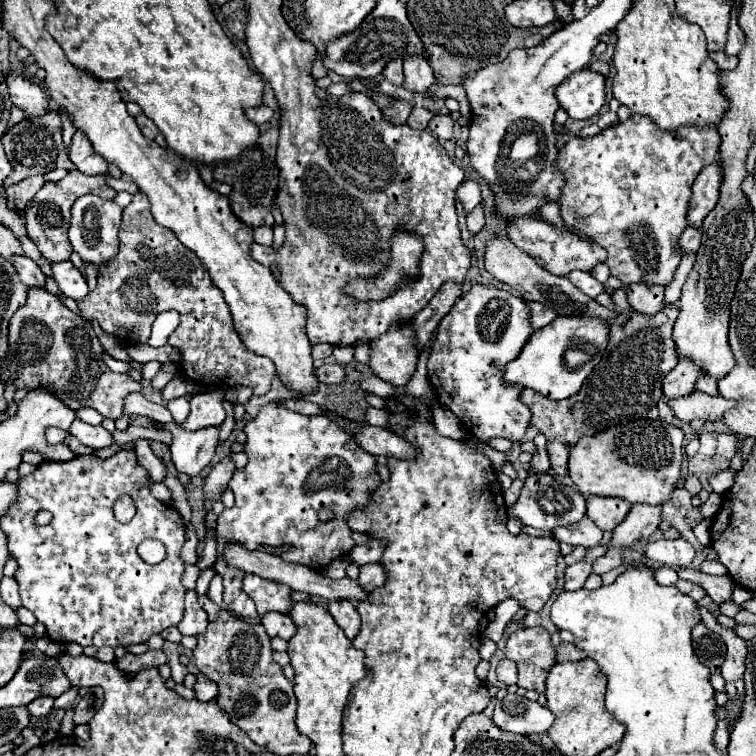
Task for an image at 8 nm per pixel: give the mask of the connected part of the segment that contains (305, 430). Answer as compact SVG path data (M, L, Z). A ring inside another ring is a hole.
M273 402L263 406L261 412L245 424L243 432L247 434L243 452L249 460L243 470L235 470L233 480L229 482L229 488L235 492L235 506L219 514L217 540L237 540L249 550L255 550L261 544L281 548L281 558L285 562L305 564L313 570L325 568L331 560L349 554L355 542L351 538L353 530L347 526L347 518L357 508L367 508L381 484L375 456L365 452L353 436L343 432L325 416L303 416L279 408ZM321 508L329 508L333 518L321 522Z

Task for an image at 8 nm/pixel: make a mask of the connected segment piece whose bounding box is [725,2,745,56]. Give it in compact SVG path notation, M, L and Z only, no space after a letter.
M733 4L733 12L731 12L731 26L729 26L729 38L725 44L725 54L727 56L739 56L743 44L745 44L745 32L739 28L737 24L737 14L739 14L739 4Z

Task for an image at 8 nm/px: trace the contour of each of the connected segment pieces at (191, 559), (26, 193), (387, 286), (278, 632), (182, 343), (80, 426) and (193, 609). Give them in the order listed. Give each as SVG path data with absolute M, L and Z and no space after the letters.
M187 526L187 542L185 542L183 550L181 550L181 558L185 560L185 564L197 564L197 560L199 560L197 544L199 544L199 538L197 538L195 528Z
M31 176L31 178L25 178L13 186L9 186L5 192L7 192L7 208L11 212L21 212L27 202L35 196L35 192L43 186L43 176Z
M399 232L391 238L391 264L375 282L349 282L345 292L353 294L357 300L379 300L391 294L399 282L411 280L417 276L417 264L421 258L421 240L419 236Z
M269 612L261 618L261 624L265 626L267 634L273 638L273 636L279 636L283 640L291 640L297 632L297 626L293 624L293 620L287 616L287 614L279 614L279 612Z
M137 192L133 196L133 202L123 210L123 220L119 228L119 252L113 256L107 264L101 266L101 272L97 276L97 286L87 294L85 300L77 302L79 312L83 318L93 318L99 322L99 328L113 338L123 340L125 346L133 344L147 344L151 336L151 326L159 312L163 310L177 310L181 314L181 322L175 328L175 332L169 336L169 344L175 346L181 352L181 372L203 386L249 386L255 396L263 396L271 388L271 380L277 374L277 368L273 360L259 356L251 352L239 338L231 310L223 298L223 292L211 282L205 266L201 260L191 252L187 246L183 246L177 236L169 230L159 226L149 210L149 200L145 200L143 192Z
M75 418L75 422L71 424L69 434L79 438L81 444L85 444L85 446L89 446L93 450L103 450L103 448L109 448L113 444L113 434L109 430L105 430L103 426L85 424L79 418Z
M189 590L185 594L185 616L177 624L177 628L181 634L187 636L199 636L201 632L207 630L207 612L199 606L195 590Z

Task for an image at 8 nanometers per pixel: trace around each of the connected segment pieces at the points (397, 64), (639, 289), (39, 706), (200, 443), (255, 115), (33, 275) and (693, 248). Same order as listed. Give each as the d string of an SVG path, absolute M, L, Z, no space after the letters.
M401 60L389 62L389 64L385 66L385 70L383 70L383 76L385 76L391 84L401 86L401 84L403 84L403 62L401 62Z
M647 284L627 286L629 306L639 314L657 314L663 308L663 288L649 288Z
M39 696L37 700L27 704L27 710L33 716L45 716L51 708L53 708L53 698L49 698L49 696Z
M167 424L173 434L171 458L177 472L195 476L199 474L213 458L219 446L219 426L209 426L197 432L185 432L177 424Z
M263 104L263 106L255 108L255 110L251 108L251 110L249 110L249 112L245 112L245 114L247 114L247 118L249 118L249 120L253 120L255 124L265 124L265 122L269 122L269 120L273 118L273 114L275 114L275 112L273 112L269 106L265 106L265 104Z
M11 256L9 258L9 262L15 266L15 270L17 270L17 274L19 274L19 278L21 278L21 282L23 284L27 284L27 286L45 286L45 274L41 272L41 268L31 260L31 258L27 258L27 256Z
M687 226L683 236L681 236L681 248L683 252L697 252L699 246L701 246L701 228L693 228L693 226Z

